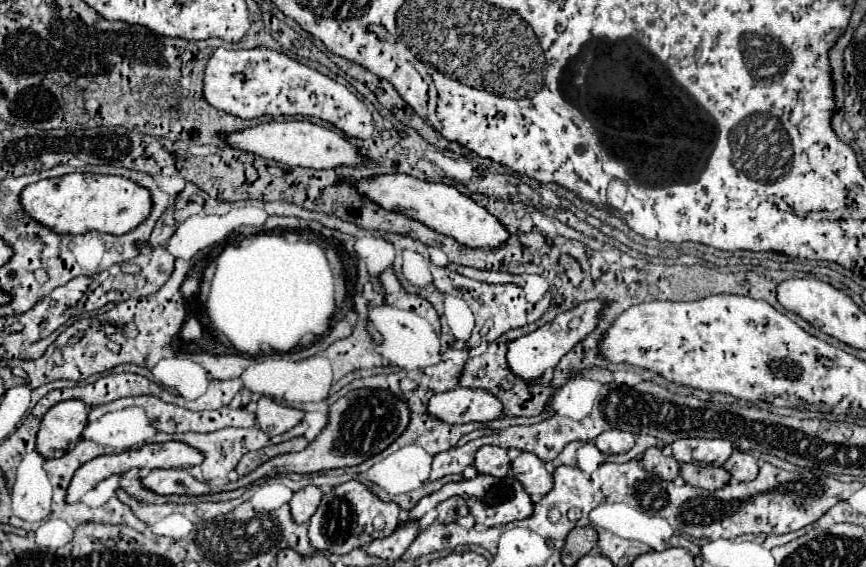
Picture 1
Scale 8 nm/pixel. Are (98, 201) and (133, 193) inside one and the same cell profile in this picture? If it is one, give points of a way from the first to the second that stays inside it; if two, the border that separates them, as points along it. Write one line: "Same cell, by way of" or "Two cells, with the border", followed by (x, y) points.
Same cell, by way of (115, 198)

